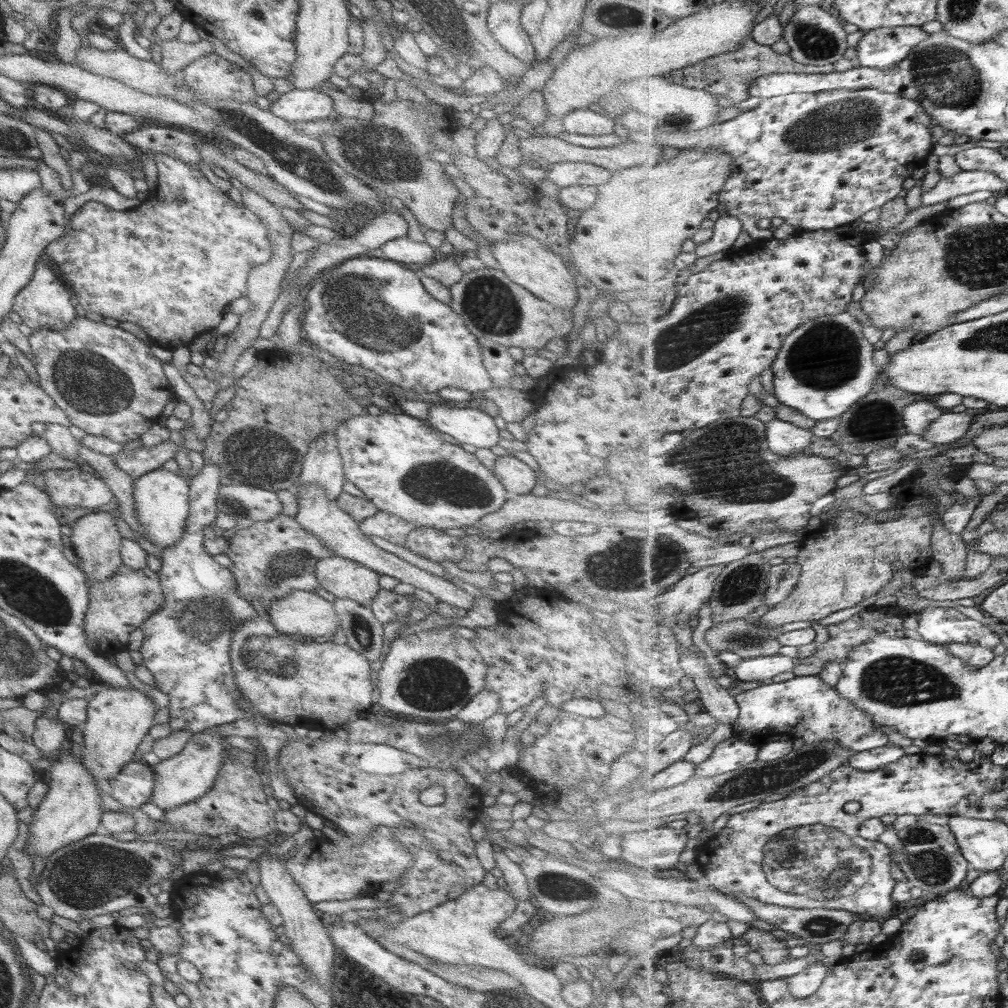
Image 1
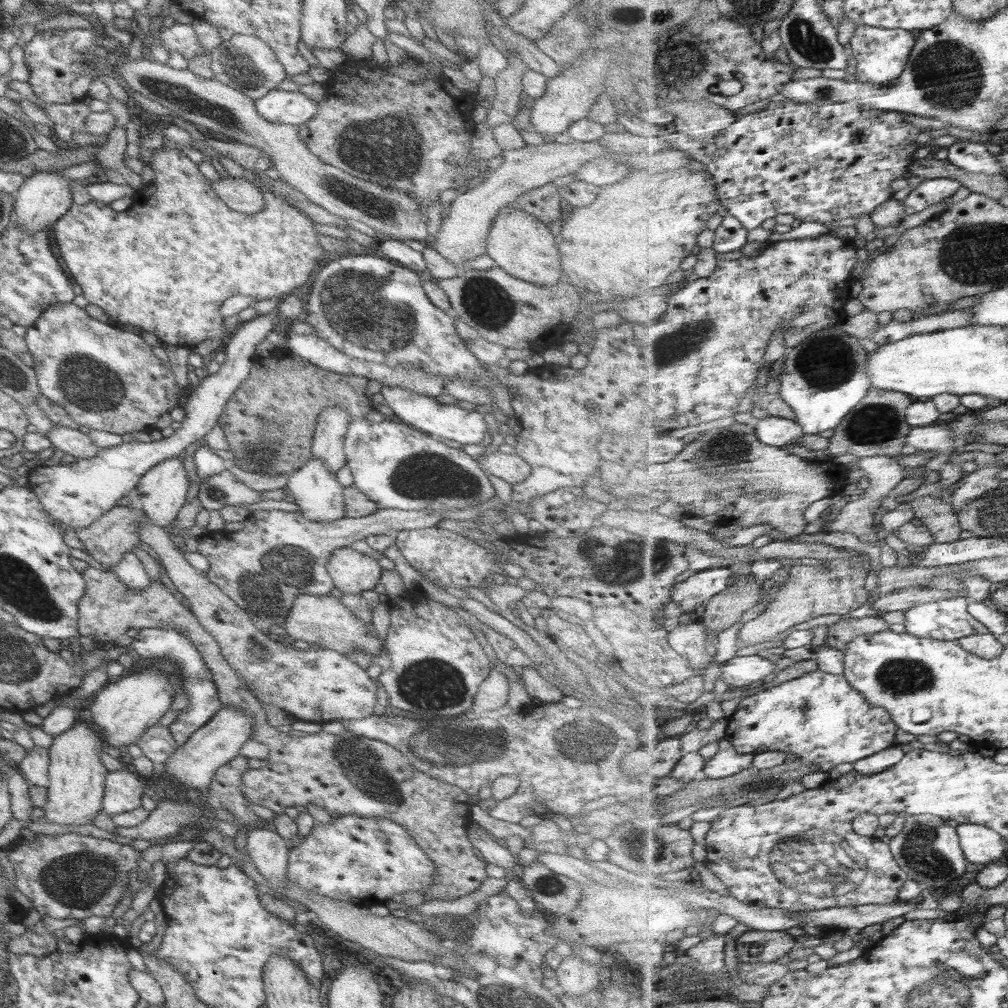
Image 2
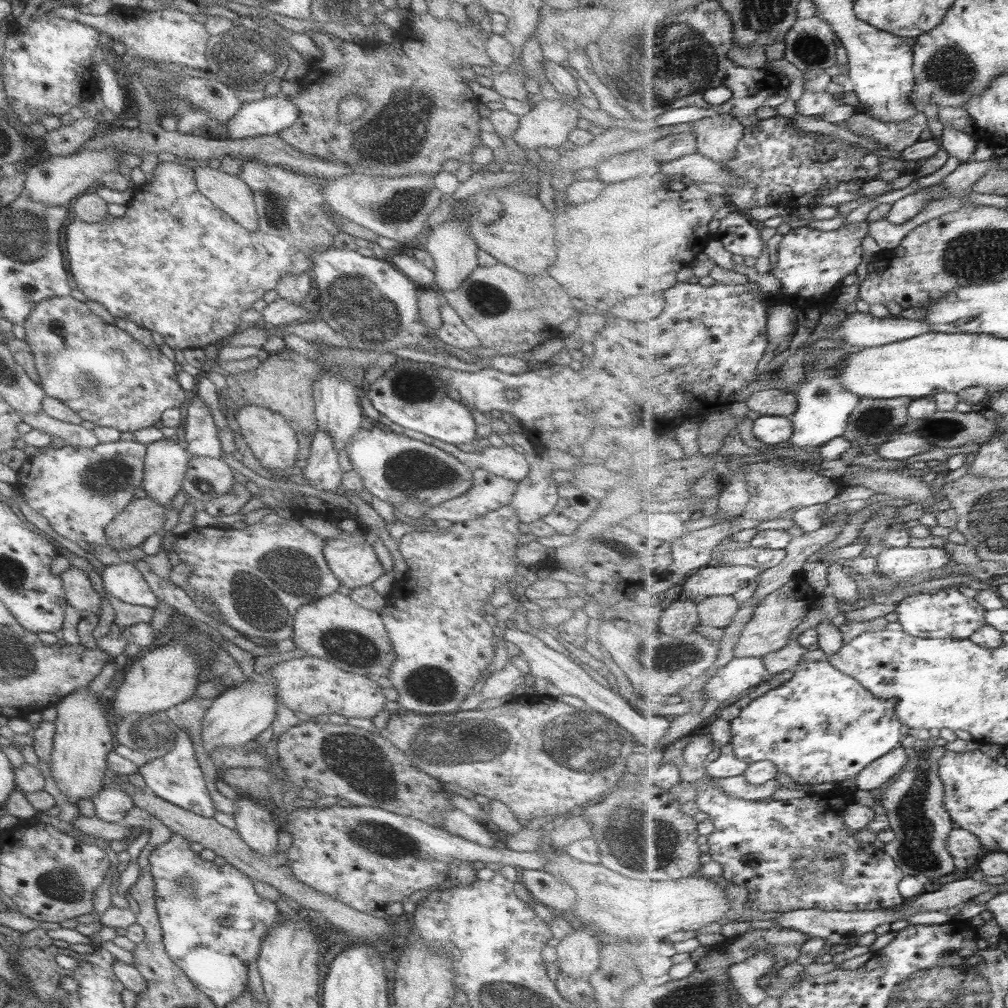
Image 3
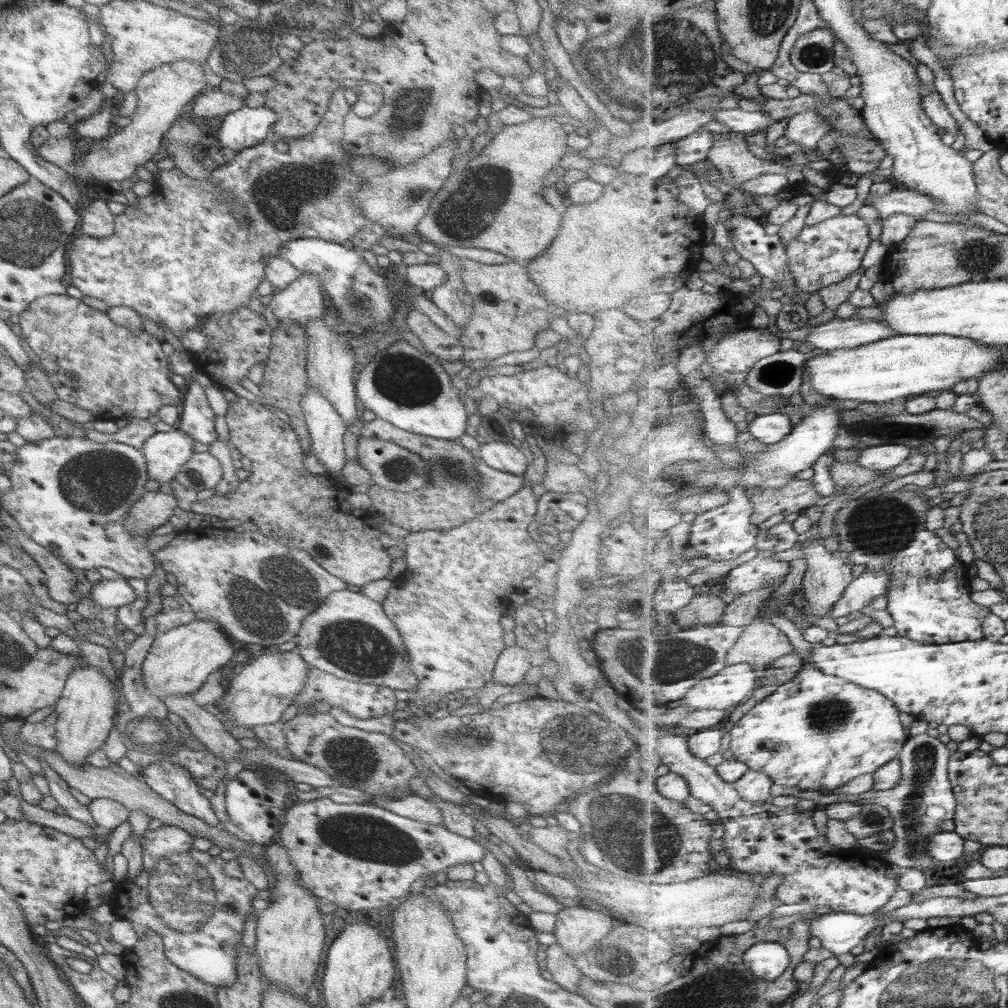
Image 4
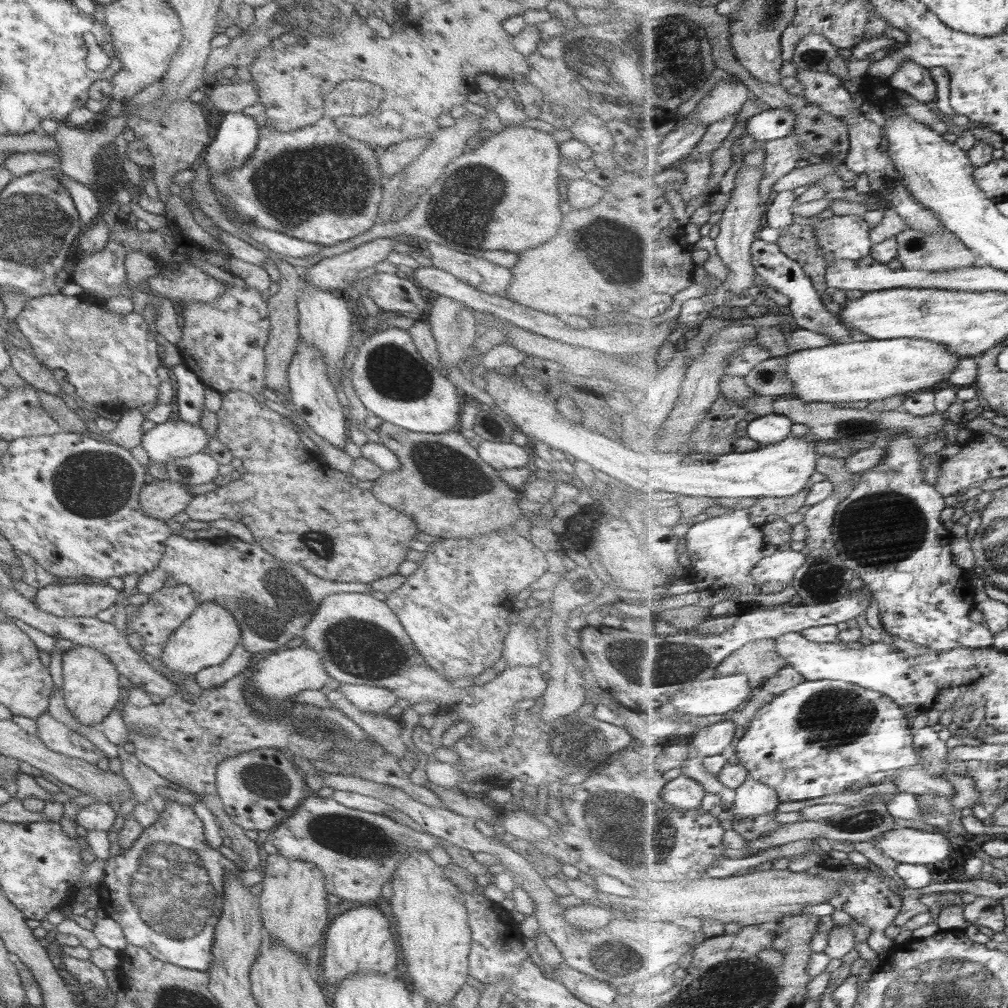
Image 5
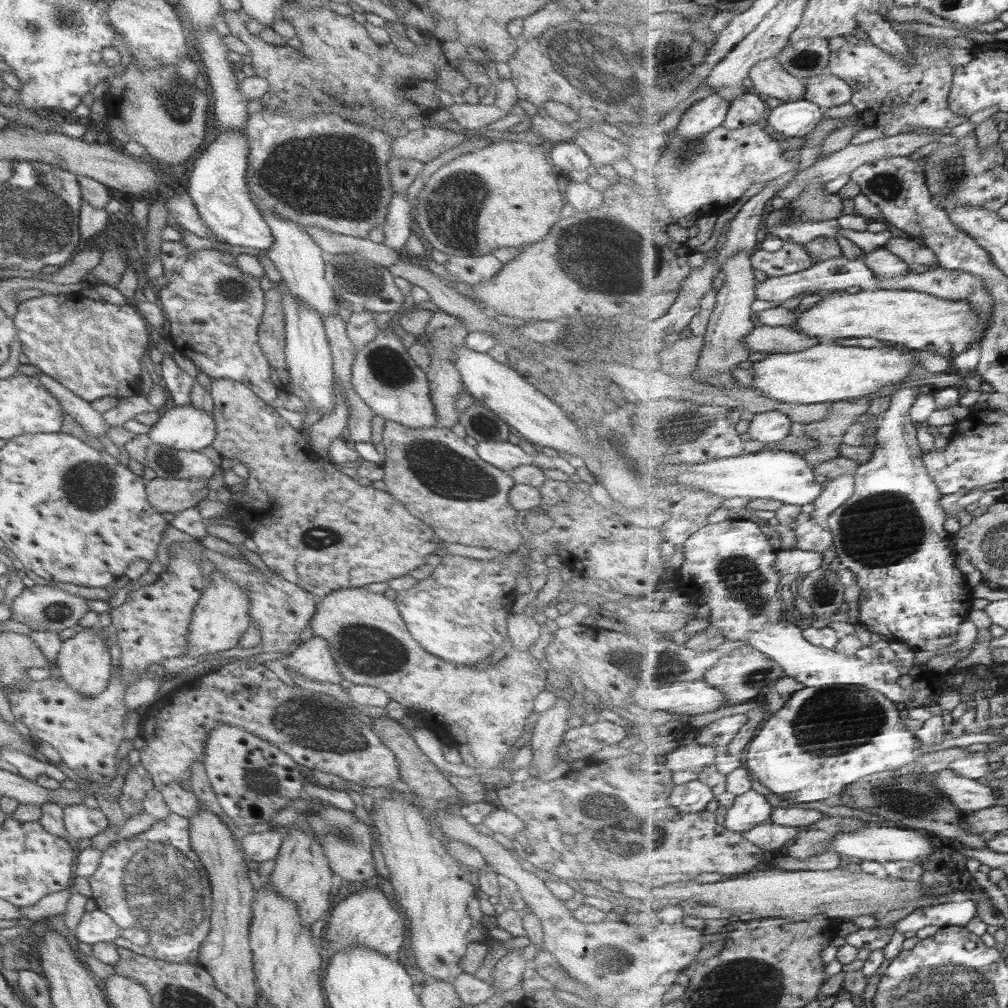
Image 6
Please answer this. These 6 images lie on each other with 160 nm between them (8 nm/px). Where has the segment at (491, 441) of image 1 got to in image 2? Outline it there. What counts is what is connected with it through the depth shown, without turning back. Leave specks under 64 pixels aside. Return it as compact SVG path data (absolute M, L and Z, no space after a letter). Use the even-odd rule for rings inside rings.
M382 387L379 394L383 397L381 404L391 408L395 414L395 420L408 424L435 441L441 441L441 439L455 441L463 447L471 444L479 445L483 434L489 429L482 414L474 409L466 410L456 405L444 405L435 401L431 396L421 396L416 392L397 387Z

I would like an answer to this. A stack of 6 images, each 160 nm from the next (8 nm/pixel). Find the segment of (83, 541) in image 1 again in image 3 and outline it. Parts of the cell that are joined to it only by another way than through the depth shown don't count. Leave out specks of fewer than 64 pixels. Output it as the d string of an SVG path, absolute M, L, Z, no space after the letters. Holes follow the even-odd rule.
M149 497L134 498L125 505L104 528L104 539L112 550L127 550L139 546L150 534L161 530L167 508L155 504Z

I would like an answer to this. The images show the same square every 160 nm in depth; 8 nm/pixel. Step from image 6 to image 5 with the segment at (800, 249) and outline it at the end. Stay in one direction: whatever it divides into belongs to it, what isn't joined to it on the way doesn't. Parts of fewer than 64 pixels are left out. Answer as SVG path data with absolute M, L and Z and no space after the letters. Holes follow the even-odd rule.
M755 239L752 244L752 265L756 272L769 285L770 290L776 289L790 299L788 307L791 311L794 321L800 328L825 334L835 340L835 344L847 344L853 342L850 328L847 328L841 320L837 320L837 315L831 314L819 292L814 287L811 278L804 271L803 265L787 256L777 243L765 242L765 240Z

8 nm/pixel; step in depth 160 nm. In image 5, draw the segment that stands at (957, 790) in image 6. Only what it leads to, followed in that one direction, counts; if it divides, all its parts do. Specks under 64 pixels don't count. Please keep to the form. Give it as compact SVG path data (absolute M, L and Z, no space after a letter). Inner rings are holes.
M919 764L900 769L895 773L894 784L899 792L909 793L915 796L921 794L937 794L937 796L951 796L954 798L953 786L945 780L945 777L933 777L929 775Z

